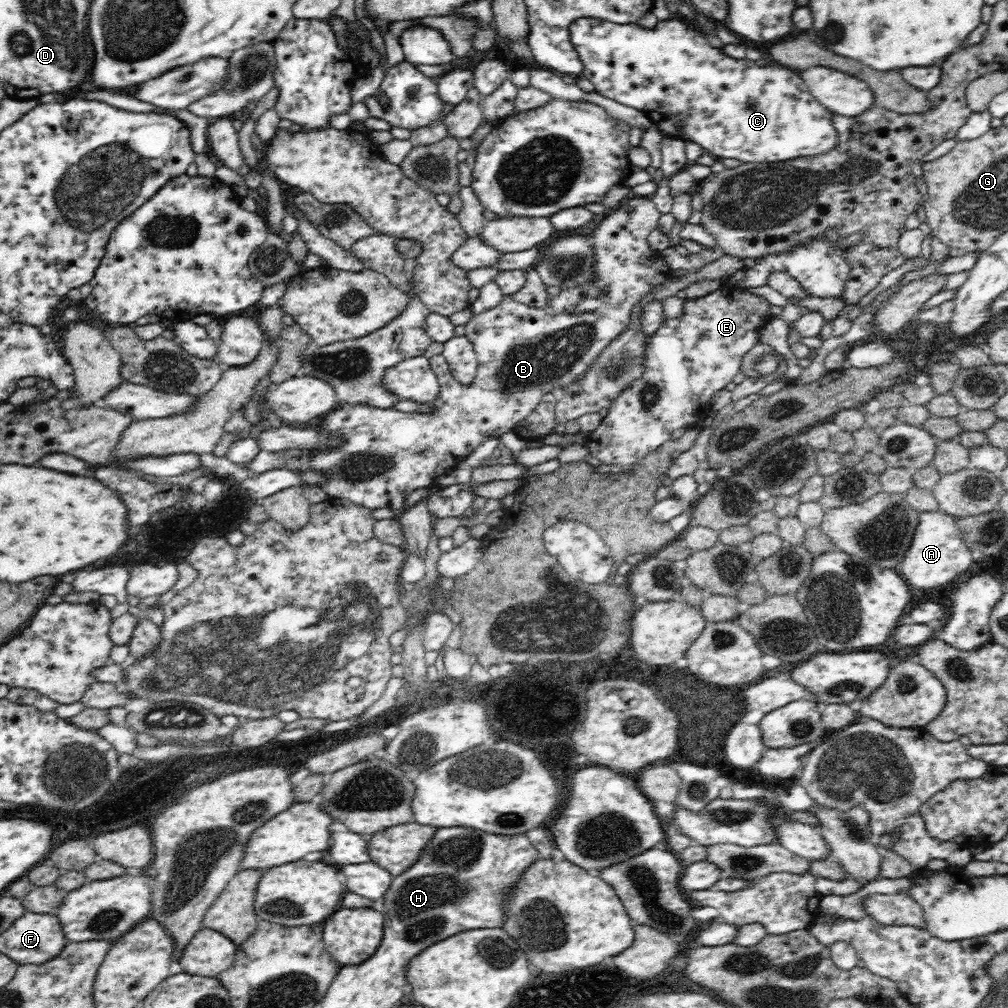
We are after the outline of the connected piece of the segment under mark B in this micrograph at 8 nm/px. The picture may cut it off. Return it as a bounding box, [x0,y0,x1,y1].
[298,197,673,511]

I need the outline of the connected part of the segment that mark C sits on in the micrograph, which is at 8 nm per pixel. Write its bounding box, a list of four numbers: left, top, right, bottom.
[571,16,838,164]

